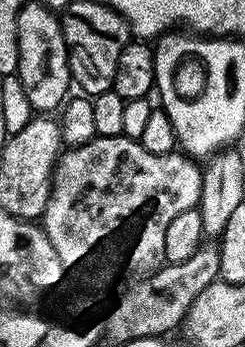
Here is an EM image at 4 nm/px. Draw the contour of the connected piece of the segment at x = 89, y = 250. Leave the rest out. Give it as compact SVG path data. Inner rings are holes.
M97 135L86 145L67 148L60 156L53 176L50 201L44 210L42 226L50 245L66 269L77 267L84 275L104 283L119 267L129 263L140 277L159 271L166 263L166 237L170 225L182 213L195 211L204 192L205 172L197 160L183 154L150 153L135 139L115 135Z

